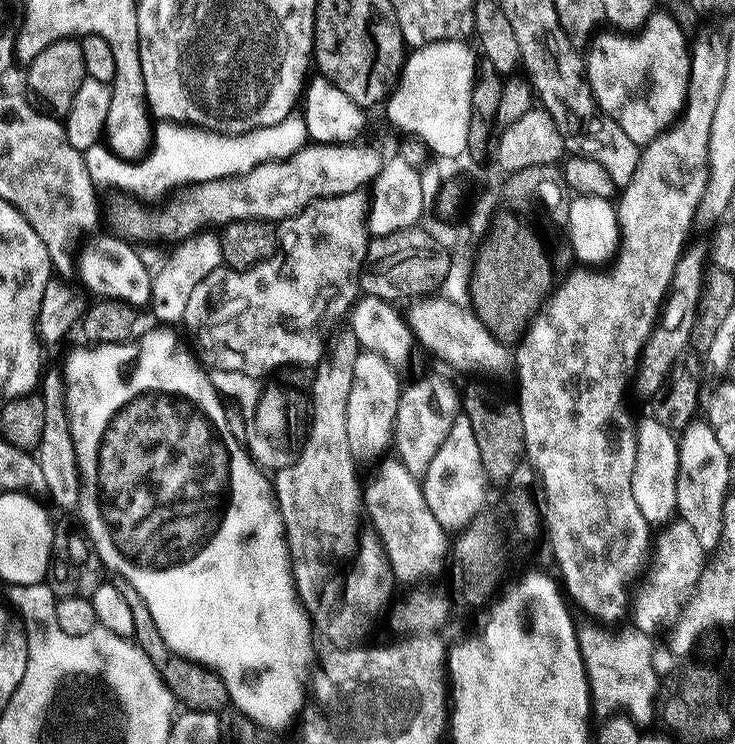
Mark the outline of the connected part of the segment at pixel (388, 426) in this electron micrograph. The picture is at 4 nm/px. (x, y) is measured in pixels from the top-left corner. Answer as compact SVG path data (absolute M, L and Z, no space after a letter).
M362 350L354 358L354 382L346 398L346 439L350 442L353 460L379 461L393 443L396 411L402 391L399 376L392 364L376 352Z

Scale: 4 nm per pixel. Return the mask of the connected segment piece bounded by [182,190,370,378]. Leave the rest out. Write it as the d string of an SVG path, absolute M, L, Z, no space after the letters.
M361 190L351 192L350 194L342 194L341 196L328 196L325 200L315 200L313 204L307 204L296 216L290 216L286 220L279 221L278 224L278 247L271 256L267 256L265 260L258 260L255 264L251 264L249 268L229 268L221 266L213 270L208 277L202 279L198 286L191 291L190 298L187 299L186 312L182 321L183 327L188 327L190 335L196 339L195 347L200 347L199 355L204 355L203 363L211 366L213 369L221 368L222 370L241 371L242 374L255 378L262 377L263 372L272 372L275 368L280 368L283 364L309 364L314 366L318 364L322 358L322 353L326 348L326 340L320 337L320 319L324 316L324 311L328 308L328 303L335 296L352 296L357 295L360 286L360 271L364 265L366 258L366 250L370 233L368 230L368 211L370 205L370 196L367 191Z

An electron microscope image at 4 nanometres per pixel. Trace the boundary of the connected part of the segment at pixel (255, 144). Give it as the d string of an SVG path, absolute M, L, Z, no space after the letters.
M293 114L282 118L280 122L254 128L251 132L229 134L223 130L209 130L193 126L188 122L162 120L155 125L154 139L147 153L152 160L166 160L170 168L180 168L186 164L184 186L206 183L208 180L222 180L228 177L242 176L254 166L269 160L284 160L292 156L299 148L309 143L310 133L303 115Z

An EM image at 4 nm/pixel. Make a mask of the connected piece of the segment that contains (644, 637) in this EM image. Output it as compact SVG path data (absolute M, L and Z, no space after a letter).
M595 626L594 632L584 632L584 636L578 636L589 682L593 715L608 718L623 709L638 727L644 728L654 712L654 698L658 682L656 672L651 665L654 650L653 637L635 626L628 626L628 629L615 639L610 637L607 632L597 630Z

